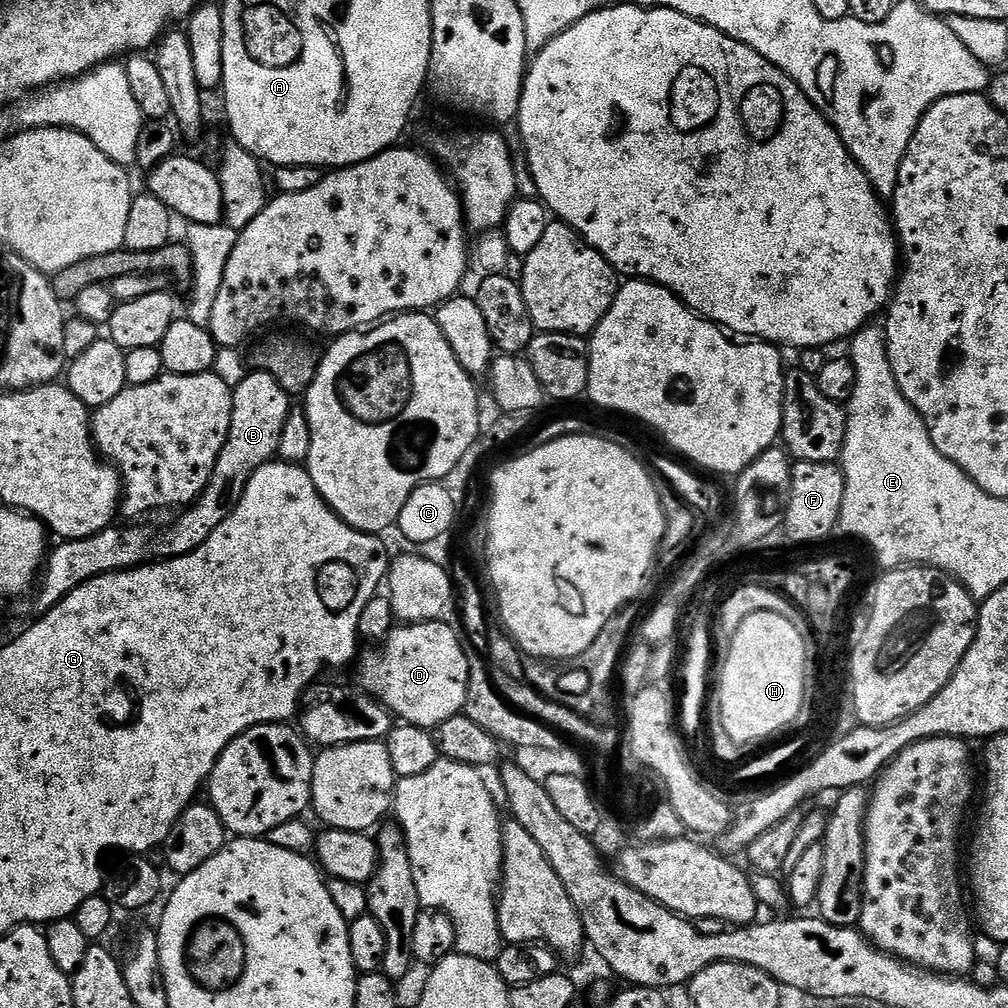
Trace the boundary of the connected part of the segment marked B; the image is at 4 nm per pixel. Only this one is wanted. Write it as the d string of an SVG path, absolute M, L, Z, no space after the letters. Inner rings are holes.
M249 371L245 381L232 390L232 417L228 441L200 499L195 504L185 507L177 515L181 516L165 532L160 532L157 536L148 528L136 528L140 526L109 526L90 538L57 543L57 548L55 545L49 551L38 580L39 611L49 612L55 604L62 602L62 598L66 598L66 594L104 572L123 572L125 568L134 568L145 562L185 556L198 550L198 546L202 546L202 542L206 542L206 538L210 538L210 534L214 534L214 530L218 530L218 526L222 526L222 522L230 518L252 475L279 453L282 426L286 426L286 418L290 411L288 396L284 392L287 392L285 385L269 372Z

